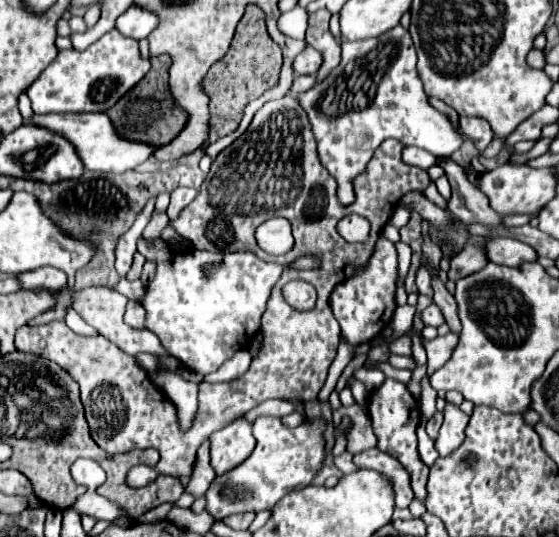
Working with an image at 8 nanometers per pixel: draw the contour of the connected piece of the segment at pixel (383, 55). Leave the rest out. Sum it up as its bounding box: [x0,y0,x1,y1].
[297,25,463,205]

